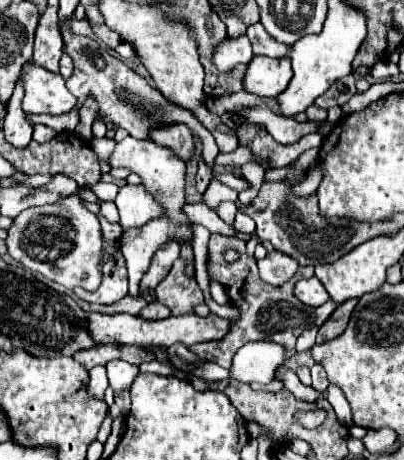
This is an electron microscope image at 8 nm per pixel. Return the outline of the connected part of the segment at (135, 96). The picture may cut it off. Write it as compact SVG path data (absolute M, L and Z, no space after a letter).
M63 24L63 40L65 40L65 52L73 58L73 74L67 78L67 88L69 92L77 98L77 108L59 116L35 116L33 124L45 124L57 132L73 132L75 126L79 124L79 108L83 106L85 98L93 98L99 104L97 110L97 120L105 120L105 124L113 124L117 128L125 128L129 132L129 136L137 138L137 140L147 140L149 132L161 126L171 126L171 124L187 124L195 136L201 138L203 146L205 146L205 156L217 156L217 144L213 140L213 134L209 130L205 130L197 118L187 112L187 108L179 108L179 104L171 104L171 100L165 100L165 96L157 90L151 88L149 82L145 78L141 78L139 74L135 74L129 66L125 66L121 60L117 60L115 56L103 52L97 44L97 40L91 38L81 38L81 36L73 36L65 24Z

